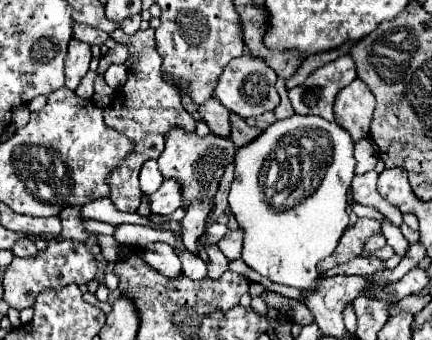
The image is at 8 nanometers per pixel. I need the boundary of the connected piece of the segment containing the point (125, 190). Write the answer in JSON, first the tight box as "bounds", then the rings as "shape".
{"bounds":[103,27,195,211],"shape":[[[121,27],[113,29],[109,33],[117,43],[127,43],[129,45],[129,55],[139,55],[139,61],[129,67],[129,77],[125,85],[115,93],[113,103],[103,109],[105,123],[125,135],[133,143],[133,151],[121,161],[121,165],[111,171],[109,175],[109,187],[113,191],[113,203],[117,205],[119,211],[137,211],[141,203],[141,187],[139,187],[139,169],[147,159],[157,159],[163,151],[165,143],[165,133],[173,127],[179,125],[187,131],[195,131],[195,119],[185,111],[181,105],[179,89],[165,79],[165,73],[161,71],[161,57],[155,49],[155,39],[153,39],[153,29],[147,31],[137,31],[135,35],[127,35]]]}

